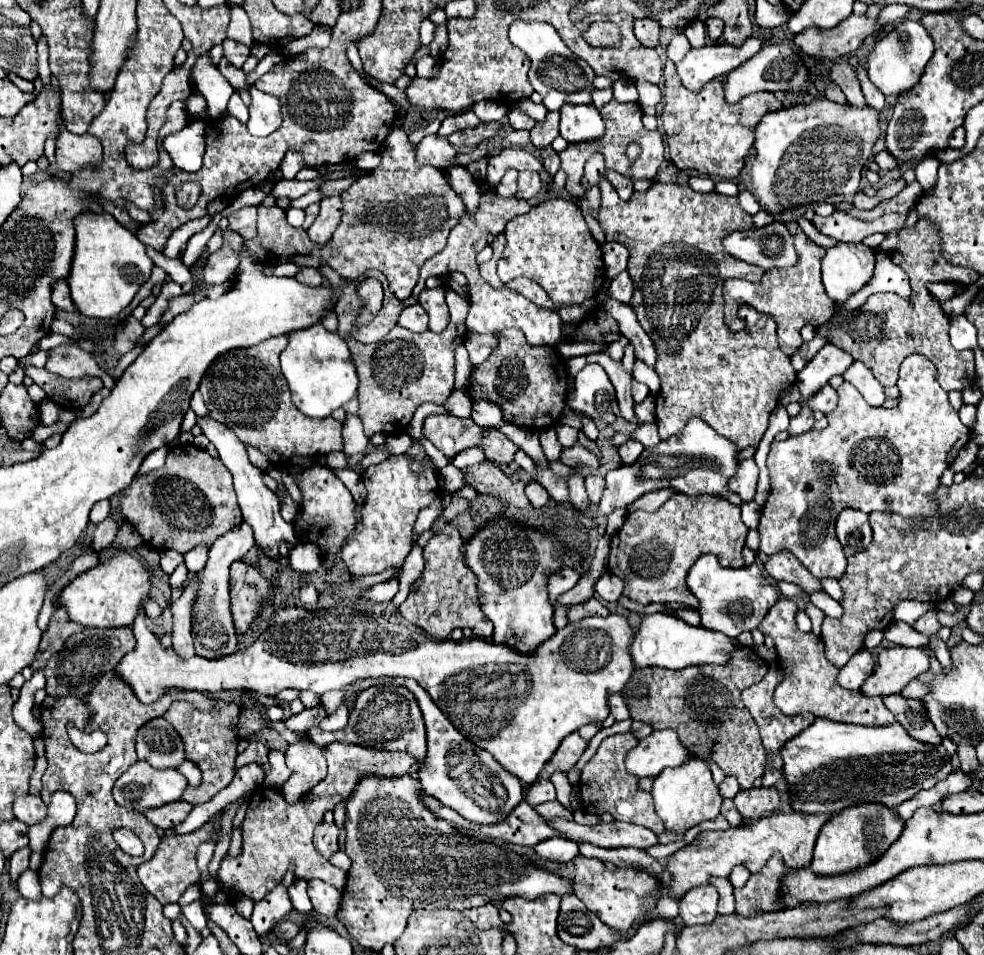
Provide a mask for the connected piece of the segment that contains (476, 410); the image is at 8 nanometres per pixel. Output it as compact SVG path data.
M473 402L473 414L471 414L473 422L481 428L485 426L497 426L503 422L503 414L499 410L499 406L495 404L487 404L487 402Z

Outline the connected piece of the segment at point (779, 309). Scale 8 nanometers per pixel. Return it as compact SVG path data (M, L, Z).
M787 222L789 232L795 238L795 250L799 256L799 262L793 268L779 268L779 270L767 270L763 280L759 284L751 282L737 282L737 280L725 280L723 296L725 296L725 318L729 328L734 332L741 331L745 324L738 316L739 306L747 304L755 308L761 314L767 314L775 318L781 350L791 356L797 352L797 348L803 344L799 330L805 324L821 326L833 316L835 302L825 294L823 282L821 282L821 256L825 254L821 246L813 244L805 232L797 226L797 222Z

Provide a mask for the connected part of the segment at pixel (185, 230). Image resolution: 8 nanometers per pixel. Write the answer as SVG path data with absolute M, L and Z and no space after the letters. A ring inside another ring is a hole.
M207 214L207 216L199 218L199 220L187 222L187 224L185 224L185 226L181 226L179 230L175 230L175 232L171 234L171 238L169 238L169 242L167 242L165 250L163 250L163 254L165 254L167 258L181 258L181 254L183 254L183 250L185 250L187 240L189 240L193 234L201 232L203 228L207 228L207 226L209 226L209 222L213 220L213 216L215 216L215 214Z

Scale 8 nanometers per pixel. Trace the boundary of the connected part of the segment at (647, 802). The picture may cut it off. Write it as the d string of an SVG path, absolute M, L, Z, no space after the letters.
M631 732L609 736L599 744L591 762L587 762L581 770L581 804L583 804L583 808L595 806L597 816L601 816L603 812L609 812L609 814L613 814L615 820L641 824L641 826L647 826L649 830L653 830L655 834L663 834L665 826L653 810L651 794L637 790L637 778L625 770L625 756L635 746L637 746L637 738Z

